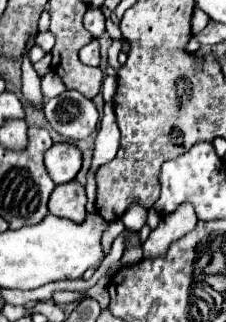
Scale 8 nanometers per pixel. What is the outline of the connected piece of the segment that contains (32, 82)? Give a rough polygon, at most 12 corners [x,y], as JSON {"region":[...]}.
{"region":[[36,34],[27,42],[22,56],[23,97],[37,105],[41,101],[41,79],[28,52]]}

